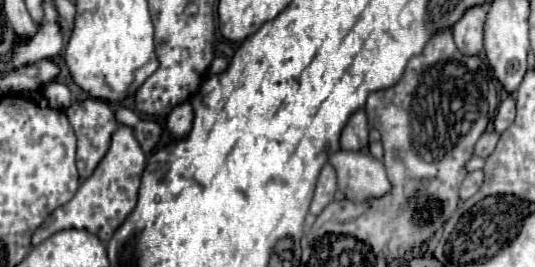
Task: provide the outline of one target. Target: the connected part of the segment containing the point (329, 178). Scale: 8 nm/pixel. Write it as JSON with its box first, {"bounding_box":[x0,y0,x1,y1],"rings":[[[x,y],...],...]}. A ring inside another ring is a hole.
{"bounding_box":[311,163,337,215],"rings":[[[327,163],[323,167],[321,175],[319,175],[319,181],[317,181],[315,197],[313,197],[313,203],[311,203],[311,213],[319,215],[333,201],[335,191],[337,191],[337,175],[335,175],[333,165]]]}

